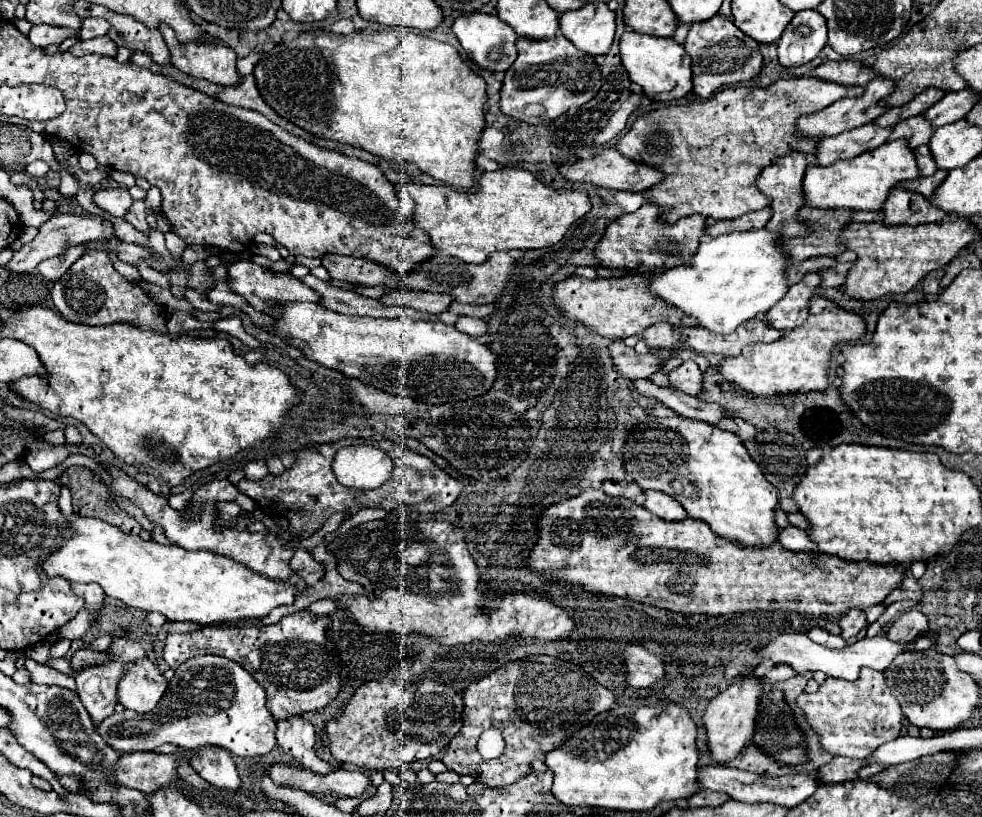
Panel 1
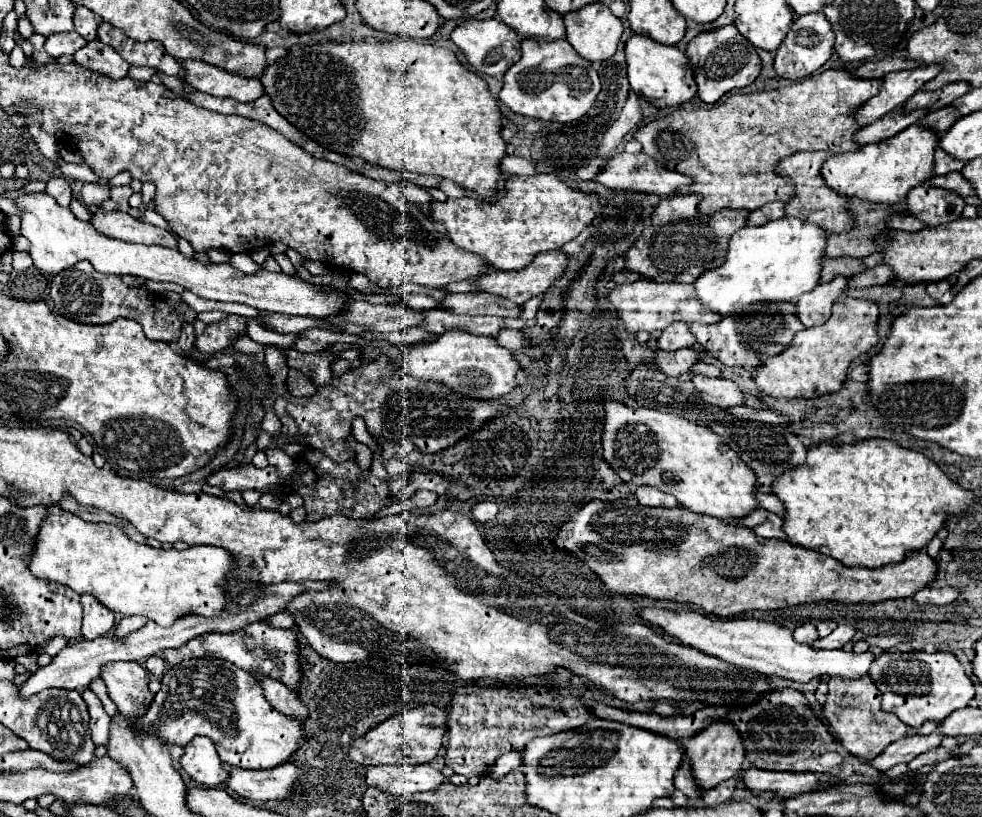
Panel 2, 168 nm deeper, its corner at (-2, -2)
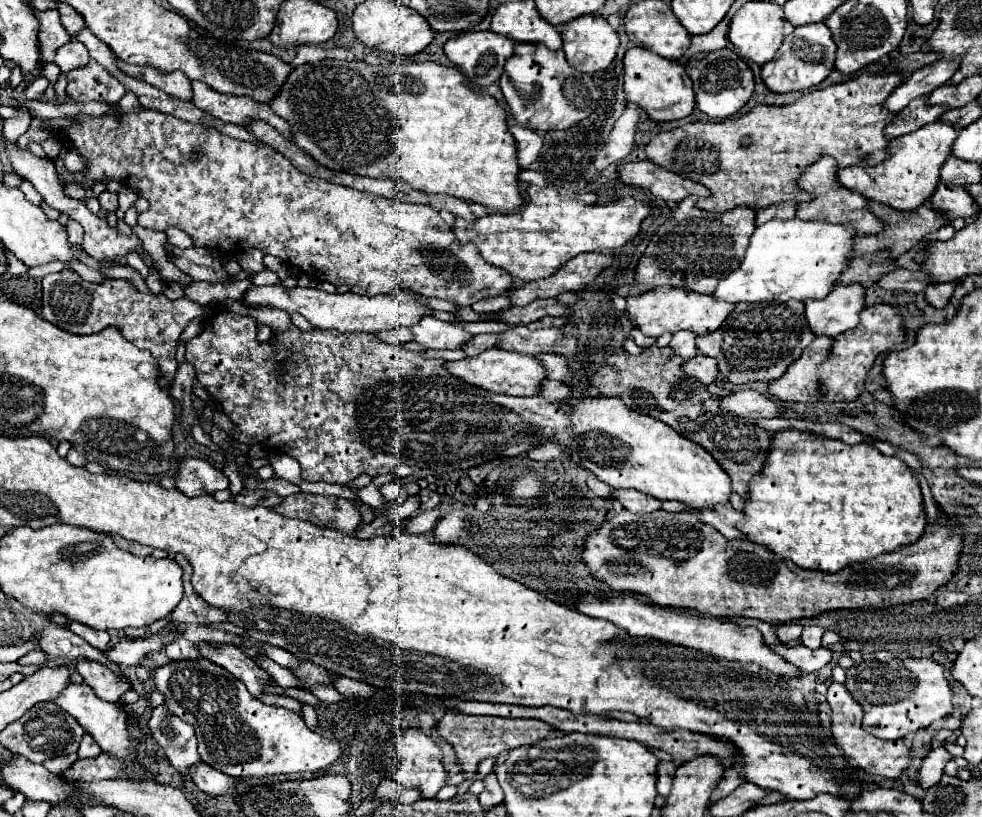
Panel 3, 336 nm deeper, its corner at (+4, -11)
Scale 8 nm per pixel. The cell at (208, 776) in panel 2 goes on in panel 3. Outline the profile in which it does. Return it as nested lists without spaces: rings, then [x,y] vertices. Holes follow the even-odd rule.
[[[167,705],[153,709],[149,719],[149,729],[153,739],[163,747],[169,763],[181,773],[189,775],[189,769],[201,761],[197,753],[197,737],[189,723],[171,715]]]

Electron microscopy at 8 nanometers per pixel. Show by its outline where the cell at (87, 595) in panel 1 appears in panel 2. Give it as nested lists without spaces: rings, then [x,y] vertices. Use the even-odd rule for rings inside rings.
[[[89,594],[81,596],[83,606],[83,638],[93,640],[109,634],[115,628],[115,616],[105,606],[97,604],[97,600]]]

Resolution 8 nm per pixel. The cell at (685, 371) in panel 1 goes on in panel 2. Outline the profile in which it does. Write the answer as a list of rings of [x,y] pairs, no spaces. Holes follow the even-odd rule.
[[[697,374],[693,378],[693,384],[695,384],[697,394],[705,402],[715,404],[715,406],[721,406],[721,408],[741,406],[747,400],[745,394],[741,392],[741,388],[735,382],[725,380],[725,378],[709,378],[709,376]]]

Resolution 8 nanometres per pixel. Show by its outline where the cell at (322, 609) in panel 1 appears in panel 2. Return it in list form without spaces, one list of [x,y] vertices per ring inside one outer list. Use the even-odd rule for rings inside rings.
[[[277,612],[277,614],[266,618],[265,621],[273,628],[291,629],[295,626],[293,624],[293,614],[289,614],[289,612]]]

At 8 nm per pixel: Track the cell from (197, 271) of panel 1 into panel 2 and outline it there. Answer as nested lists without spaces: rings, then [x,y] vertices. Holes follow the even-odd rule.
[[[47,192],[35,194],[19,194],[15,198],[17,208],[21,210],[21,236],[29,240],[29,256],[33,264],[49,274],[57,274],[73,264],[87,260],[93,264],[97,272],[103,274],[133,274],[143,280],[155,282],[175,282],[183,288],[195,292],[207,300],[219,302],[239,302],[249,304],[257,310],[279,312],[289,316],[315,316],[327,318],[343,314],[347,308],[347,298],[337,292],[329,292],[325,288],[317,288],[299,276],[287,276],[267,270],[257,270],[255,274],[243,274],[229,264],[201,264],[195,258],[185,258],[179,250],[171,250],[165,246],[143,246],[125,240],[117,240],[105,236],[93,228],[91,222],[79,220],[69,208],[59,206]]]

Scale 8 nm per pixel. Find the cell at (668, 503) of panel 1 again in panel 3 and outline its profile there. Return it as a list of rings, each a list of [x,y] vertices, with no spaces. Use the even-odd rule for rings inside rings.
[[[619,489],[619,491],[613,491],[613,497],[619,499],[625,509],[629,509],[631,513],[637,513],[637,515],[645,515],[645,513],[653,513],[653,511],[661,509],[659,499],[649,497],[637,489]]]

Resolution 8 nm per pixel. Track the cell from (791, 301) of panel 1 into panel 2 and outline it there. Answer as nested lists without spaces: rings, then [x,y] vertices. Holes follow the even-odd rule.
[[[839,276],[831,282],[819,284],[813,292],[805,292],[805,296],[797,302],[797,318],[805,324],[805,328],[821,326],[831,316],[833,304],[843,296],[849,278]]]

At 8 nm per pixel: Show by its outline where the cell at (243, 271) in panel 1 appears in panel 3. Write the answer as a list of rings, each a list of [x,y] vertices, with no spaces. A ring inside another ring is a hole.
[[[429,315],[421,317],[409,329],[413,339],[427,349],[459,349],[471,337],[471,333],[455,327],[453,323],[445,323]]]

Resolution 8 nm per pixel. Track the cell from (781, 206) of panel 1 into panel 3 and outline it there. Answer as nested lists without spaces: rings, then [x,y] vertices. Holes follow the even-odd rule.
[[[819,157],[815,163],[811,163],[803,169],[803,173],[801,173],[803,177],[797,179],[797,187],[807,191],[813,197],[811,197],[809,203],[799,203],[797,205],[795,217],[801,219],[801,221],[827,221],[827,223],[835,223],[835,225],[849,225],[851,229],[855,229],[857,235],[879,233],[881,223],[873,213],[869,213],[867,199],[863,199],[859,193],[841,189],[837,185],[835,173],[837,173],[837,165],[835,165],[833,157]]]

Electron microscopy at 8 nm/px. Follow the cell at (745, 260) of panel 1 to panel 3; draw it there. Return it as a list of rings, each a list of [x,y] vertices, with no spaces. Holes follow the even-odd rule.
[[[773,219],[755,229],[739,269],[719,281],[711,297],[731,305],[823,299],[833,289],[835,279],[851,259],[853,237],[855,231],[845,225],[831,225],[825,221]]]

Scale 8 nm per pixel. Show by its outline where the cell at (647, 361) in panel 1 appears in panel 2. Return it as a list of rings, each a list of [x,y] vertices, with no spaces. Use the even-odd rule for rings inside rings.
[[[681,348],[675,352],[657,350],[655,364],[667,376],[681,376],[681,374],[689,372],[689,368],[693,364],[697,364],[699,360],[703,360],[703,356],[695,348]]]

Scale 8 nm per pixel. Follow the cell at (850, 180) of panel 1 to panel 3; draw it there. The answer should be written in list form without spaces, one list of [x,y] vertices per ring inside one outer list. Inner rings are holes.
[[[935,121],[917,129],[915,133],[907,133],[903,137],[895,137],[889,141],[887,159],[875,167],[845,167],[837,171],[839,185],[849,191],[857,191],[867,201],[877,201],[889,205],[897,211],[911,211],[923,205],[939,183],[939,169],[943,161],[951,155],[951,145],[957,137],[957,131],[943,123]]]

